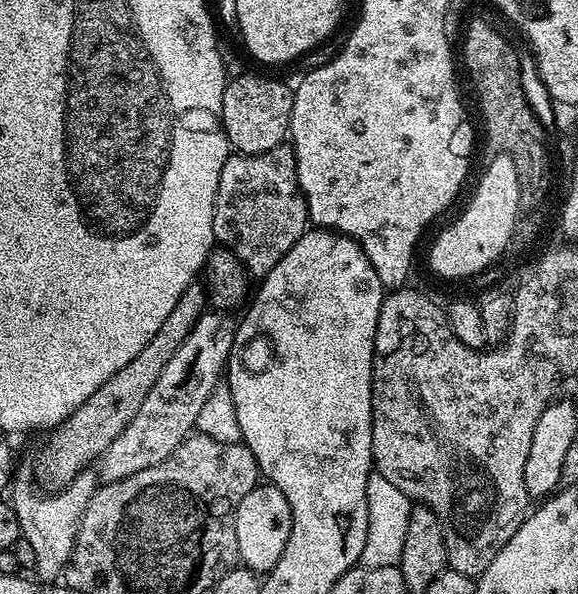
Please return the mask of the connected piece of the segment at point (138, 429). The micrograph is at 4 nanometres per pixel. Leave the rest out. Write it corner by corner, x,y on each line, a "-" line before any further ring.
206,312
188,333
180,348
177,348
152,392
140,404
140,412
132,416
132,424
108,444
100,459
103,483
115,482
121,478
132,476
136,472
144,472
144,468
152,468
152,464
160,464
198,425
200,408
219,389
221,379
226,373
226,364
230,361
230,349
234,343
235,323
229,322
222,312

